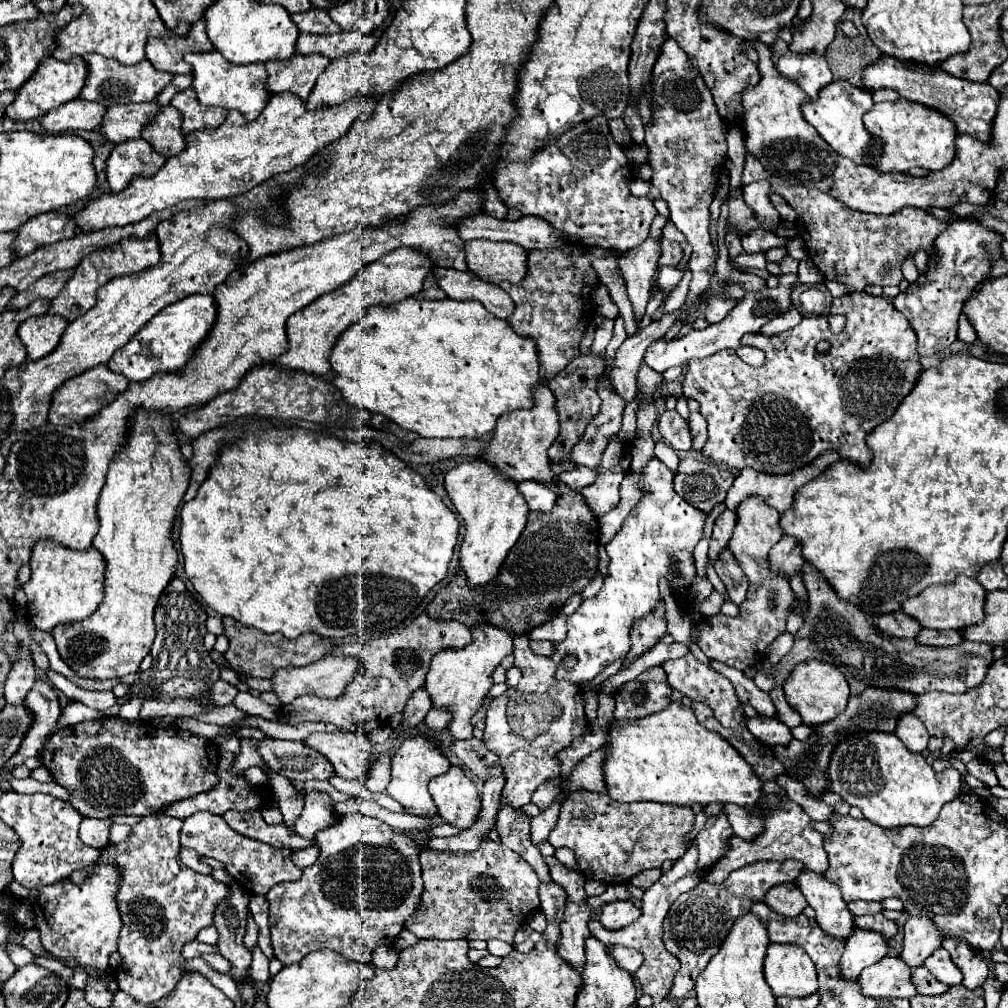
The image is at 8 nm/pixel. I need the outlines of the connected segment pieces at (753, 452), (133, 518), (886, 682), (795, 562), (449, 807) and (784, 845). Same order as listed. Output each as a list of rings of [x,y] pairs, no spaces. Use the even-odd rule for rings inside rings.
[[[866,292],[844,294],[842,298],[832,300],[830,314],[844,314],[848,320],[844,332],[838,336],[830,332],[828,318],[824,314],[804,316],[796,328],[774,336],[764,336],[760,332],[744,334],[742,344],[760,348],[766,354],[766,362],[760,368],[744,364],[733,349],[688,362],[682,394],[698,400],[700,412],[708,422],[708,442],[702,448],[704,456],[722,462],[728,468],[754,468],[768,474],[792,472],[794,468],[812,462],[828,448],[860,466],[870,464],[872,452],[866,446],[866,434],[894,414],[922,372],[920,354],[916,352],[916,334],[910,322],[892,306],[890,300],[870,296]],[[820,340],[830,342],[828,354],[820,354],[816,350]],[[700,388],[704,388],[706,394],[700,394]]]
[[[138,410],[132,418],[130,438],[122,452],[114,458],[102,494],[98,498],[98,520],[100,528],[94,536],[94,548],[100,550],[108,562],[104,580],[104,600],[100,608],[84,620],[74,624],[60,624],[52,630],[62,660],[76,670],[80,676],[88,676],[96,670],[96,678],[120,678],[130,672],[138,672],[140,662],[150,652],[156,628],[154,628],[154,606],[174,576],[178,564],[178,552],[174,548],[170,530],[174,524],[176,508],[182,502],[184,490],[188,488],[188,464],[178,452],[176,438],[172,434],[172,418],[166,414],[154,414]]]
[[[808,564],[804,566],[804,586],[808,590],[808,616],[794,636],[792,650],[778,662],[778,672],[772,676],[776,686],[782,686],[780,680],[786,680],[798,662],[820,658],[836,666],[848,678],[852,694],[860,694],[868,686],[900,688],[918,696],[930,690],[960,694],[976,688],[992,664],[992,646],[984,642],[962,642],[960,646],[932,648],[916,644],[914,640],[882,638],[866,616],[860,614],[860,610],[852,610],[848,602],[840,602],[840,598],[824,586],[824,578],[816,578],[816,570]]]
[[[782,536],[780,542],[770,550],[768,556],[770,572],[782,578],[792,578],[796,574],[802,574],[804,558],[800,558],[800,546],[796,546],[794,538]]]
[[[456,764],[430,782],[430,794],[438,806],[438,814],[452,826],[466,830],[478,818],[482,804],[480,794],[470,776]]]
[[[766,794],[758,800],[760,806],[760,814],[764,820],[764,830],[752,838],[752,840],[744,840],[738,836],[728,838],[728,852],[720,858],[720,862],[712,864],[702,876],[700,880],[710,882],[710,884],[720,884],[728,878],[730,872],[760,862],[760,860],[798,860],[804,864],[804,868],[812,870],[812,872],[826,872],[828,870],[828,854],[824,850],[824,838],[820,836],[820,832],[816,832],[812,828],[812,820],[810,816],[802,810],[802,806],[798,806],[796,802],[792,802],[790,798],[778,798],[776,794]]]

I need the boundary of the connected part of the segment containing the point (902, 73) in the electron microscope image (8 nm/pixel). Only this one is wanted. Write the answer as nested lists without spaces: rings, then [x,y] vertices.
[[[882,54],[874,64],[862,70],[862,88],[872,92],[882,88],[892,88],[902,98],[910,102],[920,102],[948,116],[956,124],[958,134],[972,134],[980,142],[988,142],[990,138],[992,118],[996,116],[996,106],[1000,100],[1000,92],[992,90],[988,82],[984,84],[968,82],[968,80],[950,76],[944,70],[908,70],[908,66],[904,66],[902,62],[896,62],[896,58],[894,60],[888,58],[886,54]]]

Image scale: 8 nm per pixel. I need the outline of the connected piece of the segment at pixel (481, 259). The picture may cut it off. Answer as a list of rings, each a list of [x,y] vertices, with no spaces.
[[[472,240],[466,242],[466,266],[480,280],[516,284],[526,274],[526,250],[512,242]]]

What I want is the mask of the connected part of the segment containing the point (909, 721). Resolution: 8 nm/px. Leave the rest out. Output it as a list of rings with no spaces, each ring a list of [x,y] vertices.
[[[904,714],[904,718],[900,718],[900,726],[896,726],[896,736],[906,744],[910,752],[916,754],[922,754],[928,748],[930,740],[926,726],[914,714]]]

